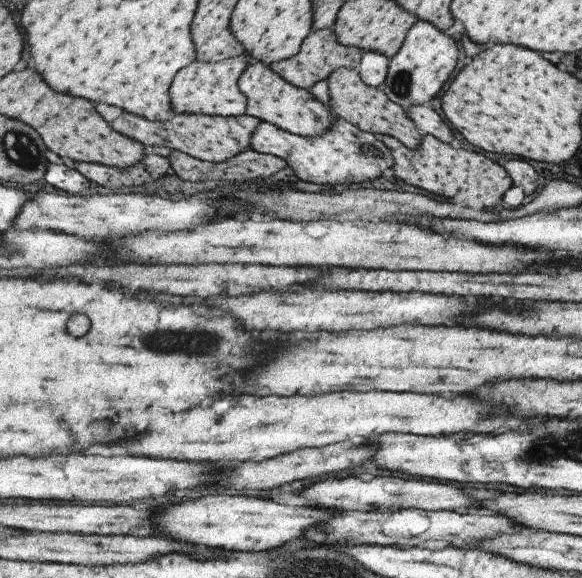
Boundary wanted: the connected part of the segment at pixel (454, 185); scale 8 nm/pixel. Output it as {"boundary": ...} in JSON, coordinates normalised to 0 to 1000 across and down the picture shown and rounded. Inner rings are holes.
{"boundary":[[[737,232],[725,235],[713,258],[696,254],[672,235],[658,234],[658,247],[665,258],[670,258],[679,277],[674,292],[679,310],[720,324],[741,337],[775,344],[792,360],[813,360],[821,365],[845,360],[864,334],[880,322],[880,310],[868,294],[833,272],[830,265],[792,254],[780,258]]]}

